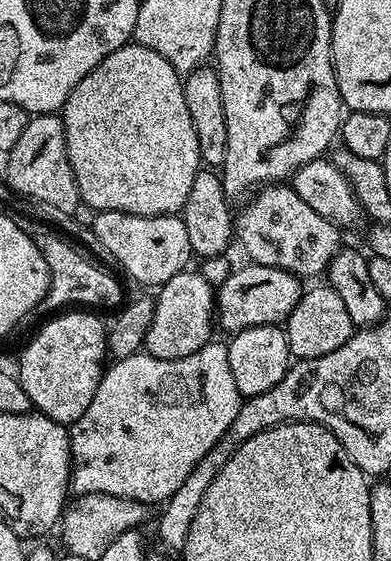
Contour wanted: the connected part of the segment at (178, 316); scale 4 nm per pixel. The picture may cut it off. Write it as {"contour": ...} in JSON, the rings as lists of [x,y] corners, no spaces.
{"contour":[[[188,269],[169,277],[154,296],[153,323],[143,342],[146,354],[158,359],[180,359],[212,342],[211,327],[213,331],[217,323],[215,292],[216,288],[198,270]]]}

